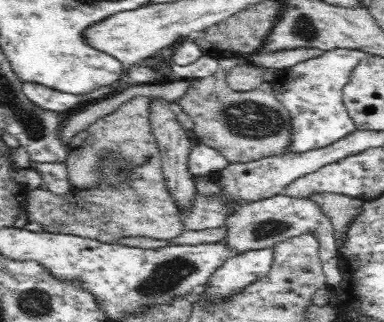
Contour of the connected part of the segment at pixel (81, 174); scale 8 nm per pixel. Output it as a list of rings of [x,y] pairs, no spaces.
[[[137,95],[113,114],[104,116],[89,125],[84,131],[79,131],[71,137],[66,145],[68,157],[66,170],[71,187],[82,189],[85,186],[96,185],[99,181],[99,159],[107,153],[115,153],[115,159],[121,159],[123,167],[139,166],[146,158],[158,155],[159,147],[155,141],[149,121],[149,107],[153,97]]]

